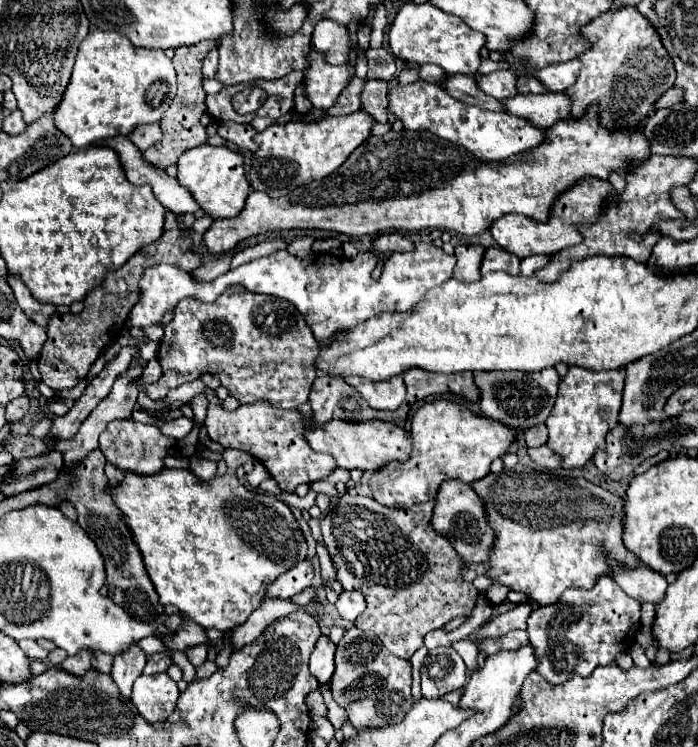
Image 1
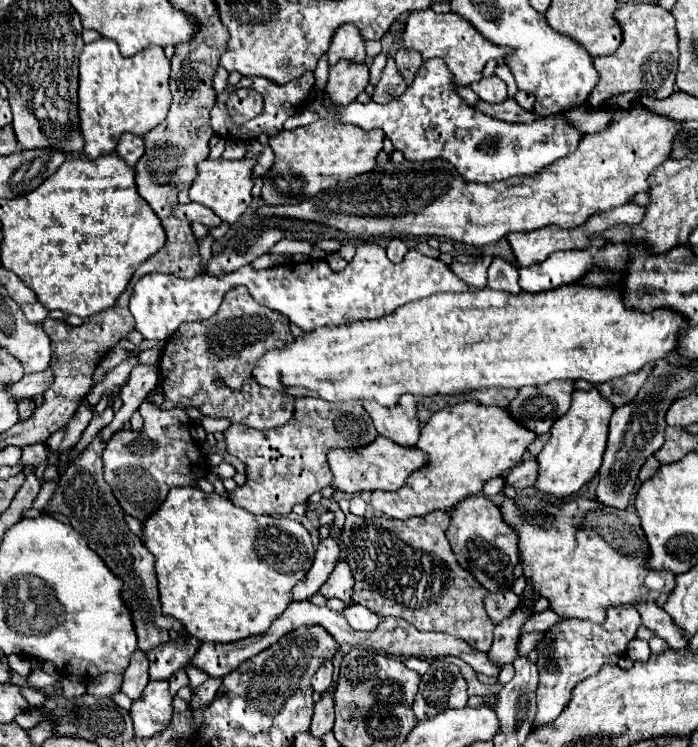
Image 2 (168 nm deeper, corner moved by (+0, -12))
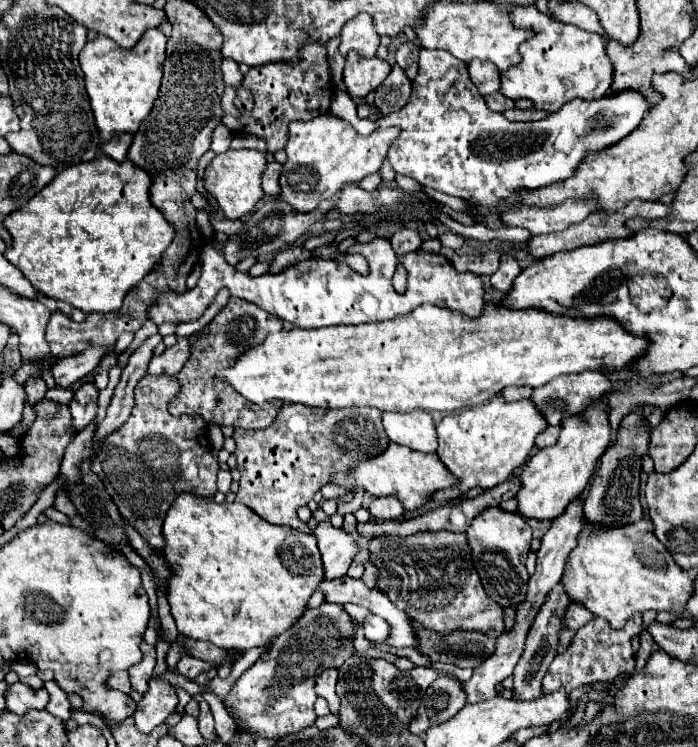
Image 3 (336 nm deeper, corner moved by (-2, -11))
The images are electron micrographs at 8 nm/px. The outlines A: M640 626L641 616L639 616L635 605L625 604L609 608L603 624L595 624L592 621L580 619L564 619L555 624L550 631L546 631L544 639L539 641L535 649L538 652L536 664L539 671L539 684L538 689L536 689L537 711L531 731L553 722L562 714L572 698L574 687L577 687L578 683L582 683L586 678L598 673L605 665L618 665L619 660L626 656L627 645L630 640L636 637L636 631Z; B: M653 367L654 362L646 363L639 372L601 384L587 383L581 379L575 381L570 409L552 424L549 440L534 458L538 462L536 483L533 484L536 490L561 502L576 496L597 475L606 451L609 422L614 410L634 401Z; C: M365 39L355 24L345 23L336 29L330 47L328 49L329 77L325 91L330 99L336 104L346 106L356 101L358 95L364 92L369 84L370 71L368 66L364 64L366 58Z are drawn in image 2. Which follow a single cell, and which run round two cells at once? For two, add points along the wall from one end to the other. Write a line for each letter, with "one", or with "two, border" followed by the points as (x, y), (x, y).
A: one
B: two, border (575, 389), (587, 390), (593, 387), (614, 409)
C: two, border (363, 63), (350, 59), (340, 59), (330, 65)

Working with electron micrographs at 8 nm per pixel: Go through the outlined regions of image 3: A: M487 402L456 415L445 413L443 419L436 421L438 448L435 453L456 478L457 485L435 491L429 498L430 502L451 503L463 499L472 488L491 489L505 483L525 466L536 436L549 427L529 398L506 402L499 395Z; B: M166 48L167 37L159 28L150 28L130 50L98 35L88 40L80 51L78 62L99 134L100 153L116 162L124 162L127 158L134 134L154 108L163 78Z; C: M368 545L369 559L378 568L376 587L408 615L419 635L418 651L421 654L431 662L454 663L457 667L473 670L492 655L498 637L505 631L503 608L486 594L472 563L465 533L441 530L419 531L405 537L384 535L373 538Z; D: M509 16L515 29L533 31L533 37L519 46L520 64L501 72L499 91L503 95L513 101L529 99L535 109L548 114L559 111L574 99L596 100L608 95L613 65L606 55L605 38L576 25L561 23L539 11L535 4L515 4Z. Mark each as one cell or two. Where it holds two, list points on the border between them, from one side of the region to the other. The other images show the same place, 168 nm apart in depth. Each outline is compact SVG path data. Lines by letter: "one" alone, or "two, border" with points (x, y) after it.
A: one
B: two, border (133, 134), (131, 132), (116, 134), (100, 147)
C: two, border (412, 622), (438, 633), (474, 630), (496, 640)
D: one

